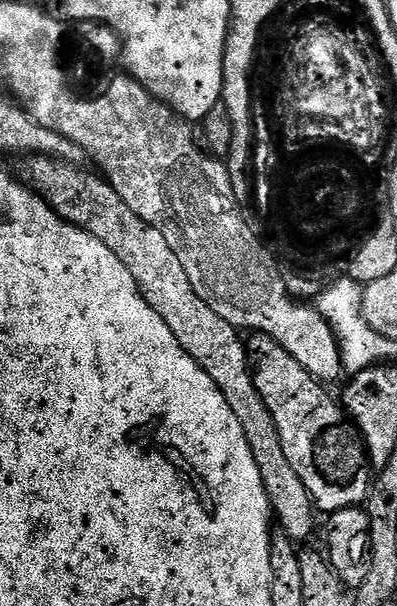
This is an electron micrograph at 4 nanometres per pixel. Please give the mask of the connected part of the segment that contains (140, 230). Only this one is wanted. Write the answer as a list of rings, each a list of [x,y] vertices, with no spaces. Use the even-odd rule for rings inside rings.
[[[23,155],[20,162],[22,165],[19,166],[17,175],[31,192],[35,192],[60,218],[64,218],[69,224],[75,224],[77,228],[83,228],[85,232],[92,234],[92,238],[100,238],[100,242],[104,242],[104,246],[108,246],[108,250],[112,250],[112,254],[116,254],[116,258],[120,258],[120,262],[128,266],[128,274],[132,274],[144,302],[148,302],[148,306],[152,306],[152,310],[156,310],[156,314],[164,318],[168,330],[176,334],[176,342],[180,342],[182,349],[197,362],[200,370],[204,370],[204,374],[208,374],[208,378],[216,382],[220,394],[224,394],[224,402],[232,406],[232,414],[236,414],[236,422],[240,422],[240,430],[244,432],[244,438],[248,438],[248,446],[252,450],[252,458],[256,462],[264,490],[270,499],[270,511],[277,527],[295,542],[308,539],[314,532],[314,501],[311,500],[304,482],[296,478],[296,470],[292,470],[288,458],[284,455],[284,446],[280,446],[276,422],[272,422],[272,414],[268,414],[260,398],[260,390],[256,390],[256,382],[250,373],[246,346],[243,337],[238,337],[241,336],[239,329],[224,322],[224,318],[220,318],[220,314],[216,314],[212,306],[208,306],[208,302],[204,302],[200,294],[192,290],[192,282],[188,282],[188,274],[184,274],[184,266],[180,266],[180,258],[176,258],[176,253],[172,251],[172,246],[168,246],[164,234],[160,234],[160,230],[144,222],[144,218],[137,217],[128,206],[128,202],[124,202],[124,198],[120,198],[120,194],[116,194],[114,187],[101,175],[93,171],[85,172],[82,169],[84,167],[77,163],[52,156]]]

